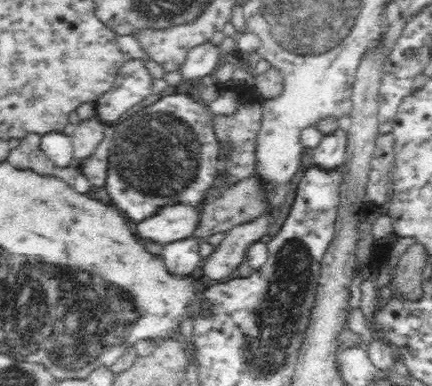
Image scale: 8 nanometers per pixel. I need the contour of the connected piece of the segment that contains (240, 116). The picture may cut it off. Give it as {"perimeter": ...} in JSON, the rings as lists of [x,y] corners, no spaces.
{"perimeter":[[[236,84],[234,91],[238,106],[237,112],[233,116],[221,116],[212,114],[210,118],[210,126],[213,127],[213,134],[217,137],[218,148],[221,144],[231,146],[231,154],[225,162],[225,176],[227,176],[227,184],[233,186],[236,182],[249,178],[256,172],[257,166],[257,149],[256,142],[258,132],[260,131],[263,118],[263,107],[259,103],[259,99],[252,95],[251,86],[244,88],[244,84]]]}

